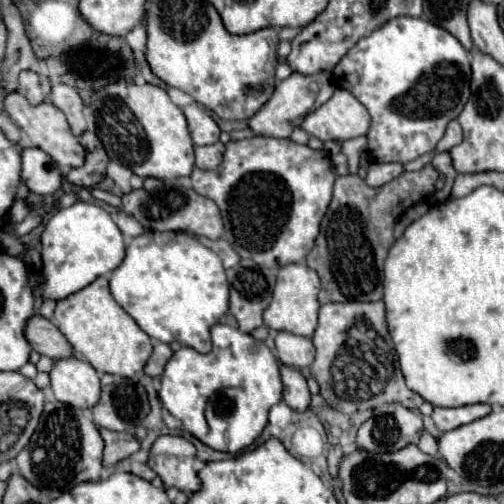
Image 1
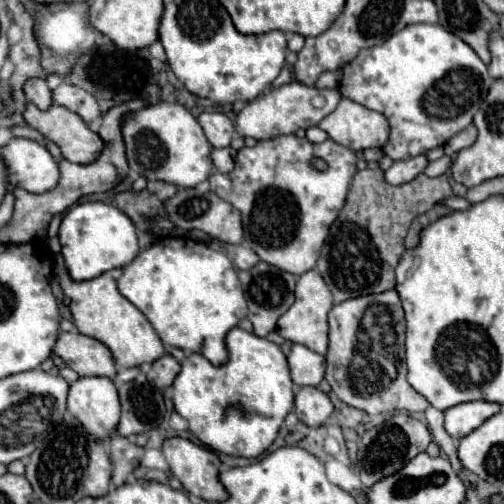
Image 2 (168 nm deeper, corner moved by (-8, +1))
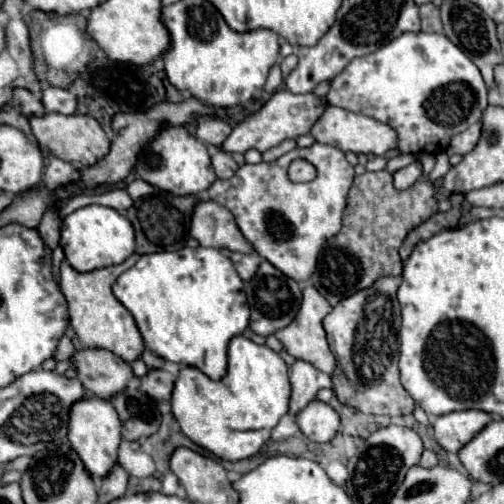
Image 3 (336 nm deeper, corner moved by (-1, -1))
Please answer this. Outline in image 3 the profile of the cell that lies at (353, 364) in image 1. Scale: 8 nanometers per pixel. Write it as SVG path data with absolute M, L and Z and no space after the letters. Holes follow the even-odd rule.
M379 278L369 290L341 300L323 320L327 342L337 360L333 374L335 394L345 406L357 408L363 414L405 416L413 414L415 402L399 382L399 328L401 310L397 302L397 288L401 278Z

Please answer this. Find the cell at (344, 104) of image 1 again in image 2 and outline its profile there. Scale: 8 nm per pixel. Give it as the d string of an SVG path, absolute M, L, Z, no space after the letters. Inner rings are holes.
M342 98L332 114L318 124L334 142L358 152L382 148L388 142L388 120L348 98Z

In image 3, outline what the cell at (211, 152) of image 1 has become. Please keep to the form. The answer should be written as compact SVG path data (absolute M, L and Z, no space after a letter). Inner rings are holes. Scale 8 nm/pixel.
M217 150L211 156L211 164L213 164L217 178L231 178L235 174L235 170L239 168L237 162L231 158L231 154L227 154L225 150Z

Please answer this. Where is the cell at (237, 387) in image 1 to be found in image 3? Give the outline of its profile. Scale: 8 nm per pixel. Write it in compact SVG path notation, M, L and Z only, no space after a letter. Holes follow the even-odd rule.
M233 336L229 342L229 366L221 380L211 380L195 366L185 366L173 388L173 416L181 432L197 446L223 460L243 460L259 452L269 440L279 418L289 410L287 364L269 346L251 342L245 336Z

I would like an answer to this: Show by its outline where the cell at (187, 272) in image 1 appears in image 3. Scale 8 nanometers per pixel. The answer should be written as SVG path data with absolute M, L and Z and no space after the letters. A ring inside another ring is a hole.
M181 248L179 252L143 254L139 262L123 272L113 284L115 298L133 314L137 328L155 354L181 366L195 366L211 380L223 378L227 370L227 344L233 336L241 334L249 324L249 306L245 302L243 282L237 276L233 262L221 256L215 248Z

